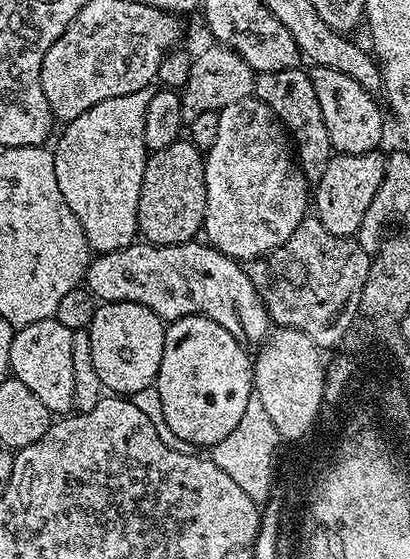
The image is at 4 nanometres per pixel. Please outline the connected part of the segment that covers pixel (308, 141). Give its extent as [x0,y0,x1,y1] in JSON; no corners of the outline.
[253,67,335,186]

